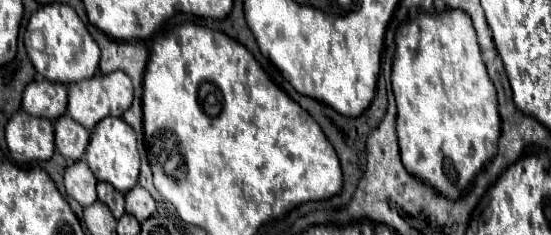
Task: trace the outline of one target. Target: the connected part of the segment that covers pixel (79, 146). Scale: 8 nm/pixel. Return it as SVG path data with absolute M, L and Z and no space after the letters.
M67 113L55 121L55 149L67 159L77 161L83 157L89 143L89 131L75 123Z

